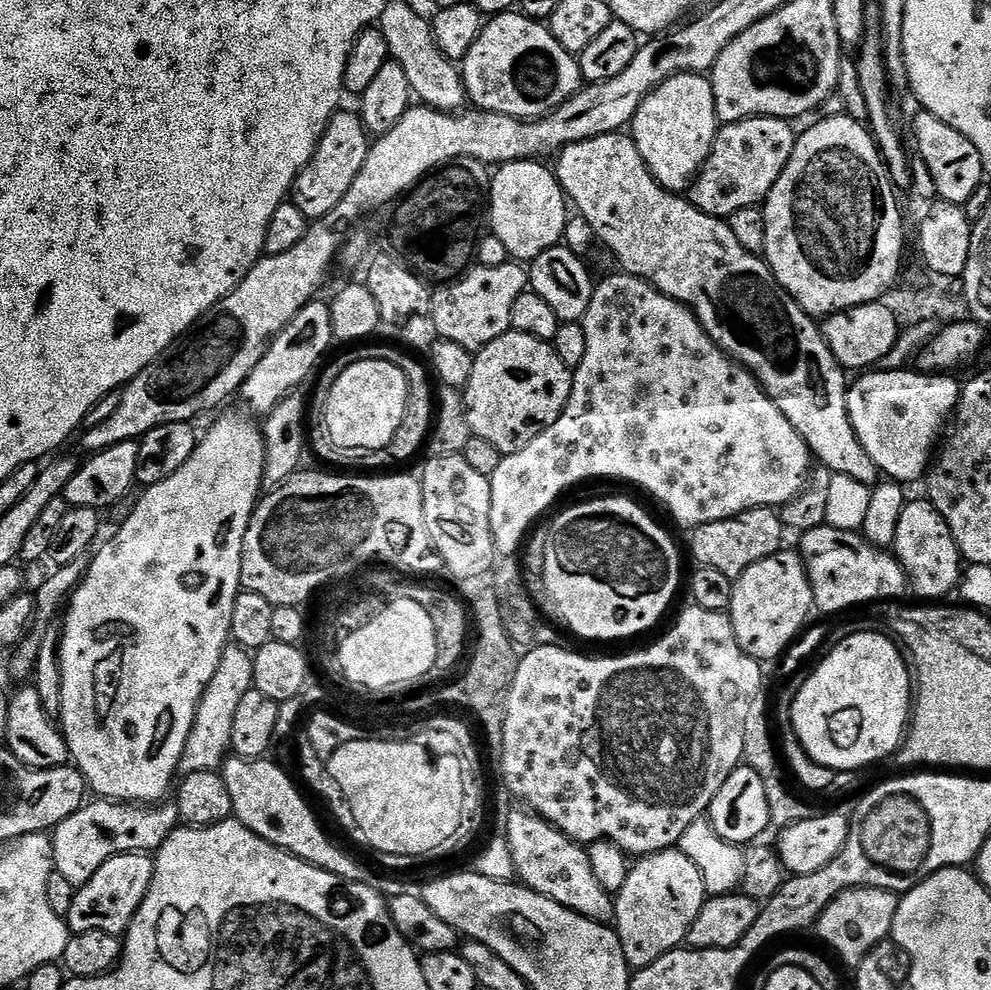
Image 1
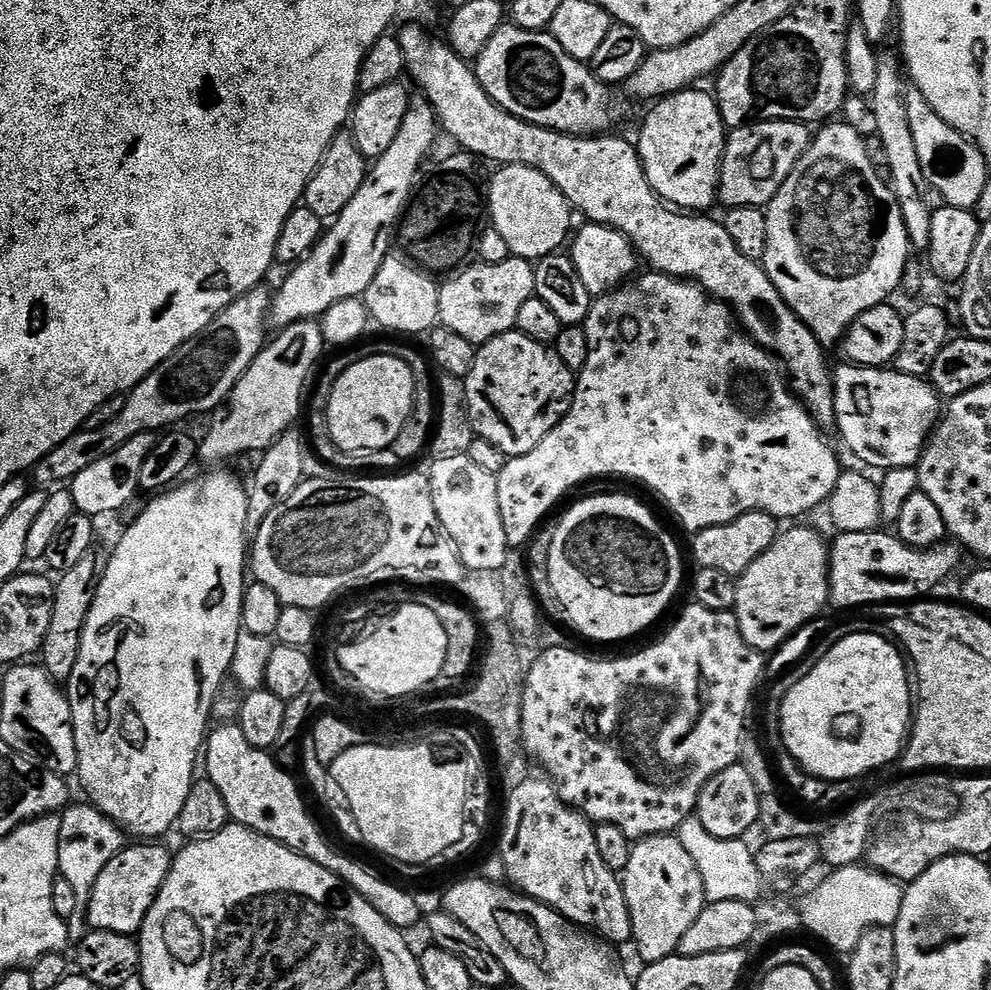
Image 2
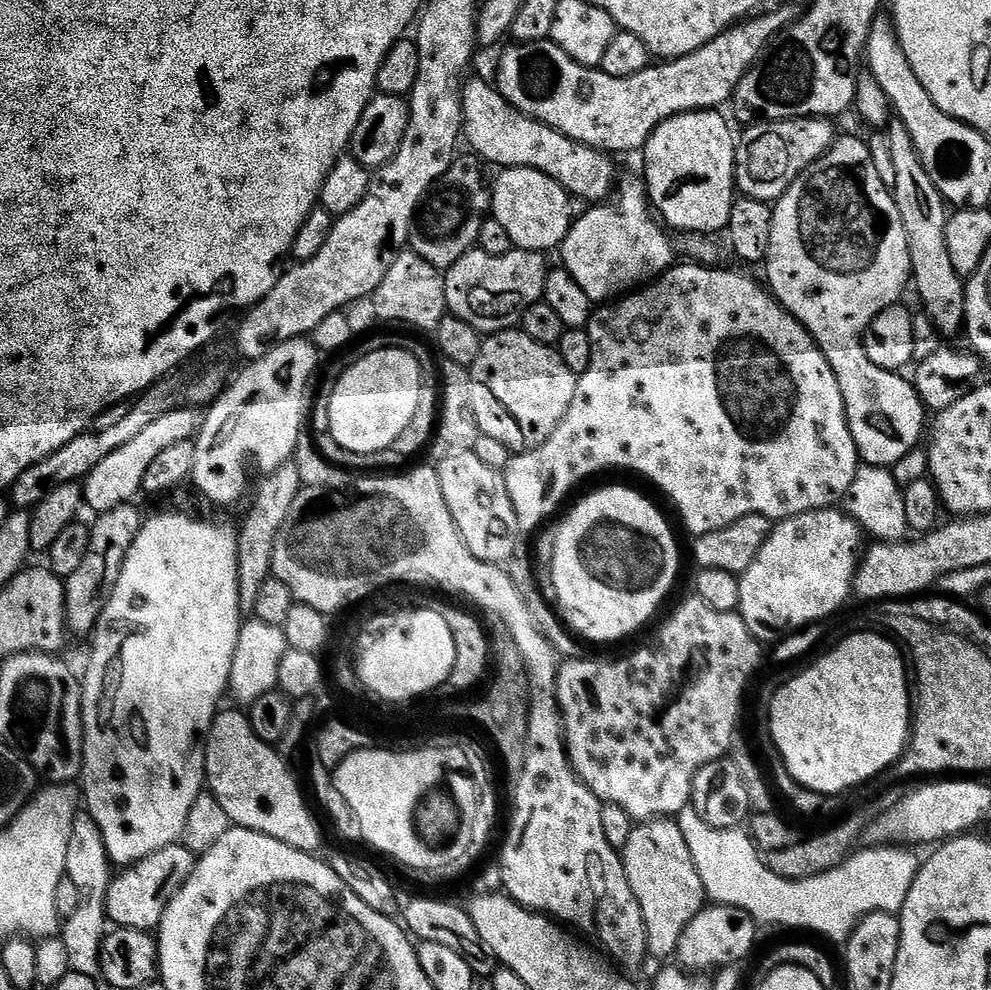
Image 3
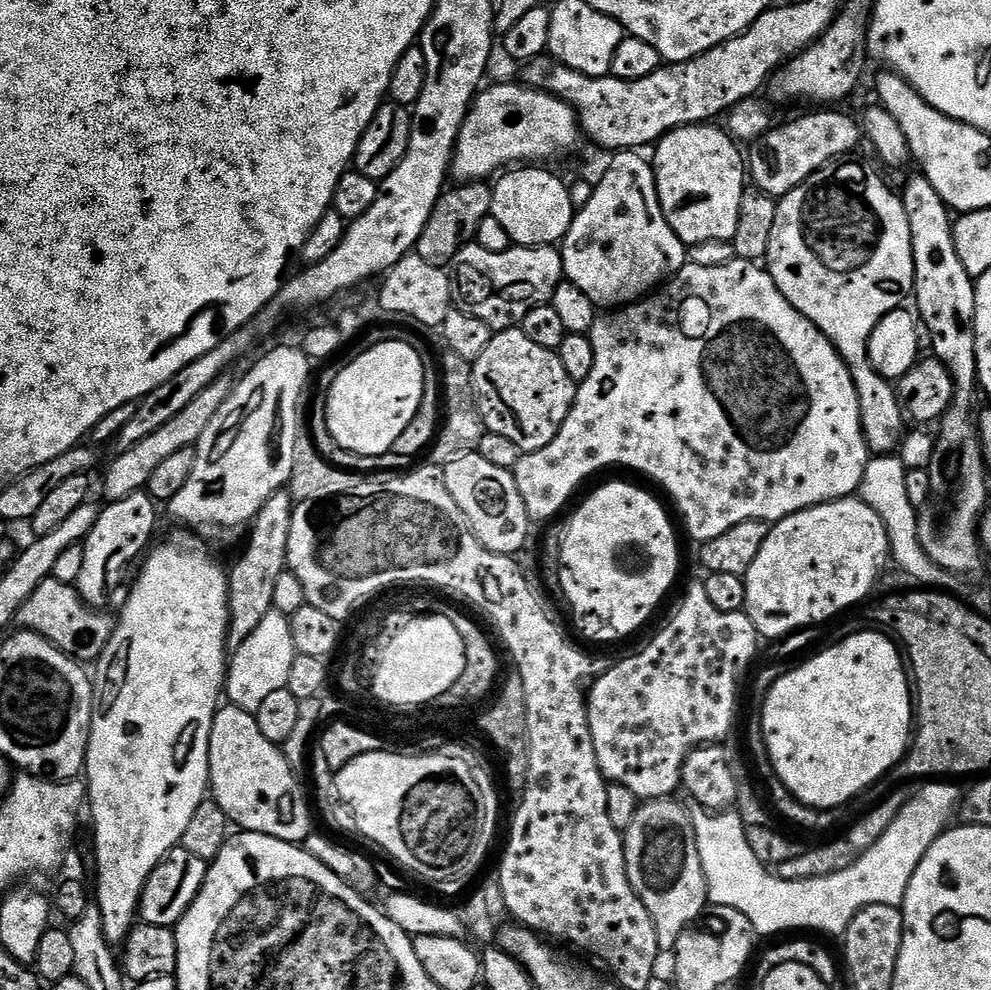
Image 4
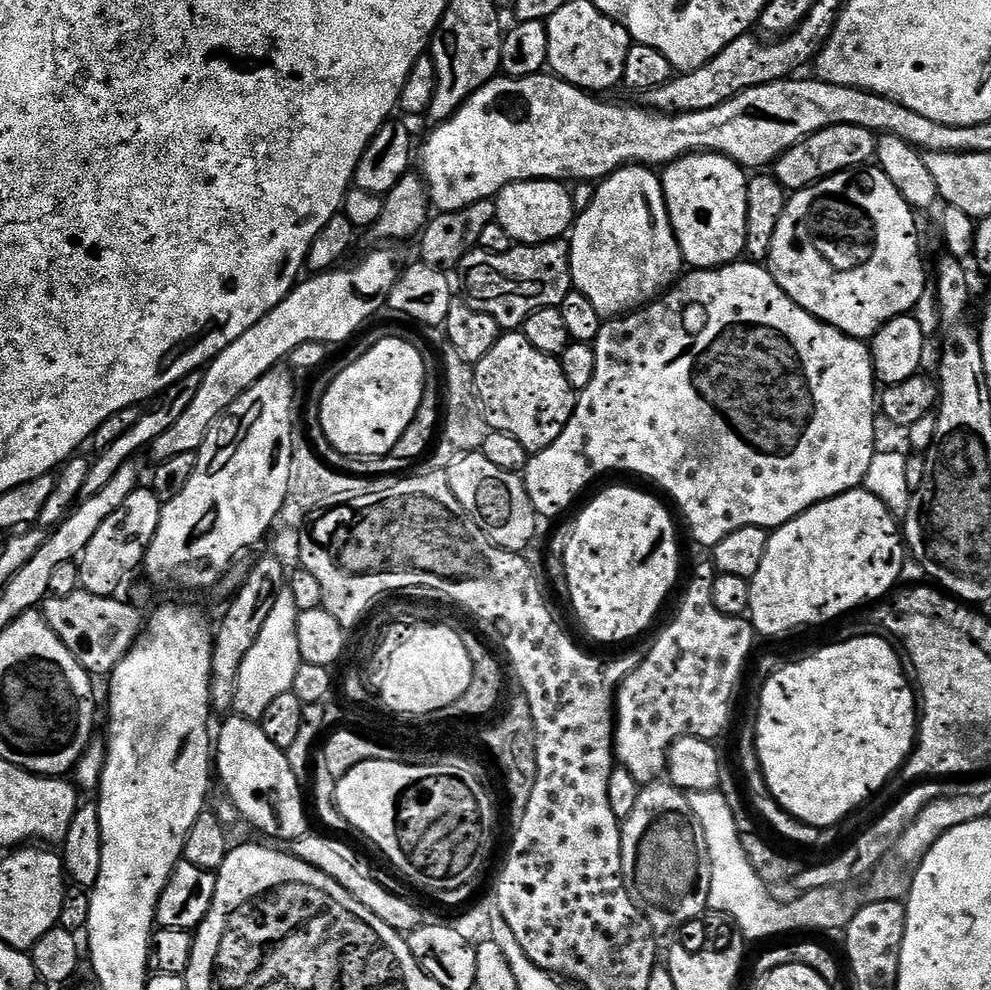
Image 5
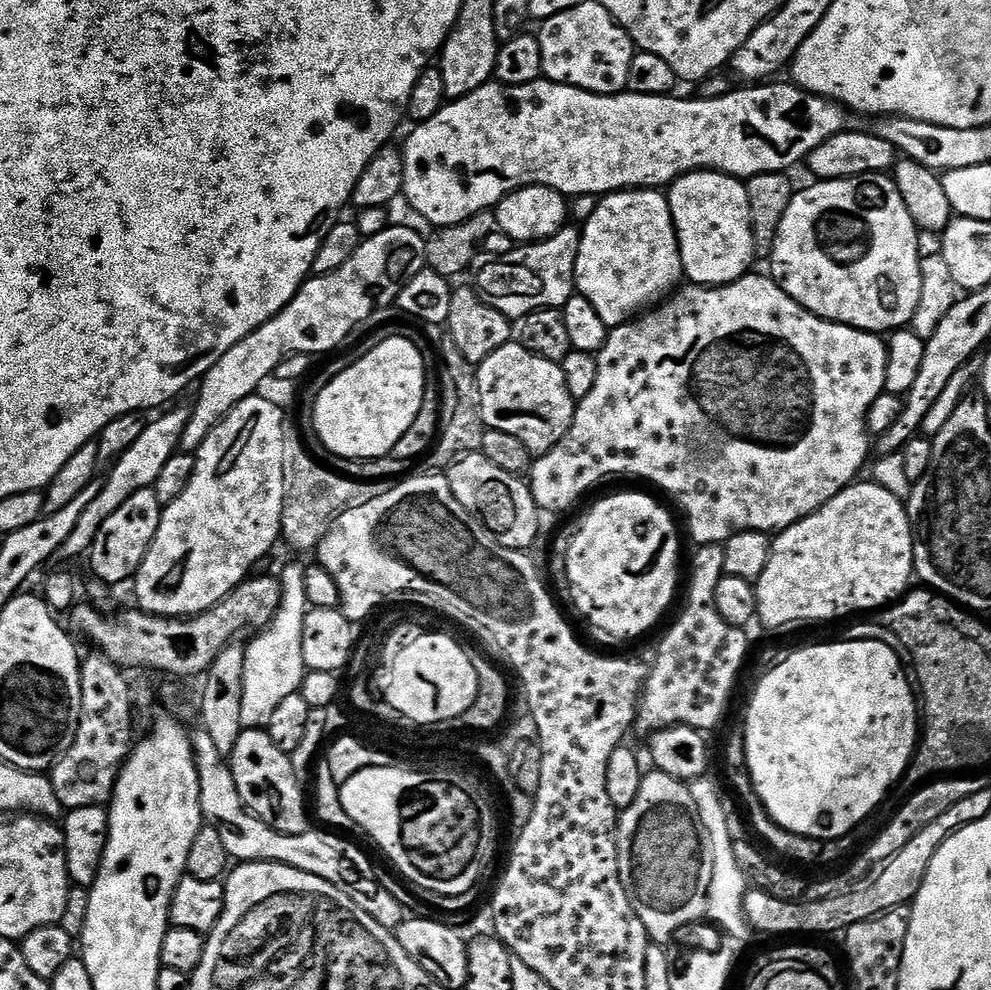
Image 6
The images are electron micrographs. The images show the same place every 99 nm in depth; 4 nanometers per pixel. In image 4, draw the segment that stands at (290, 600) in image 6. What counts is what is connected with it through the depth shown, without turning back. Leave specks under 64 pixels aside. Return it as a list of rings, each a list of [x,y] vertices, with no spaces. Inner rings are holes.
[[[275,610],[266,614],[262,623],[254,629],[254,634],[250,634],[250,638],[231,653],[226,677],[227,703],[233,708],[256,713],[269,694],[288,687],[290,666],[294,666],[297,654],[291,619]]]

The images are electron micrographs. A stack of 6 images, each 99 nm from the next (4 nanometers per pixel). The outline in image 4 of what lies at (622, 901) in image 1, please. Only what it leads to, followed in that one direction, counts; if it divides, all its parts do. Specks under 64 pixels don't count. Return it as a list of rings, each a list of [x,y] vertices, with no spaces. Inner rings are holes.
[[[676,798],[641,803],[623,838],[630,886],[654,922],[661,953],[675,953],[678,938],[697,923],[704,907],[706,912],[710,904],[706,874],[702,870],[702,857],[698,855],[698,842],[688,809]]]

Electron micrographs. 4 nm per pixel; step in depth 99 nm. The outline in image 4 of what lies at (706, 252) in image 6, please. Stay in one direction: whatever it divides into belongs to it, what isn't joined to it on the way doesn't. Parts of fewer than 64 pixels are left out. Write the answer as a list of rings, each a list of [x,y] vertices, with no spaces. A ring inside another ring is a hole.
[[[712,122],[688,124],[685,128],[667,132],[654,145],[656,189],[662,214],[666,214],[666,222],[670,222],[674,234],[678,234],[686,246],[712,244],[715,240],[731,242],[734,230],[738,230],[738,206],[742,206],[742,194],[746,187],[746,156],[740,153],[741,145],[723,127],[716,126]]]

